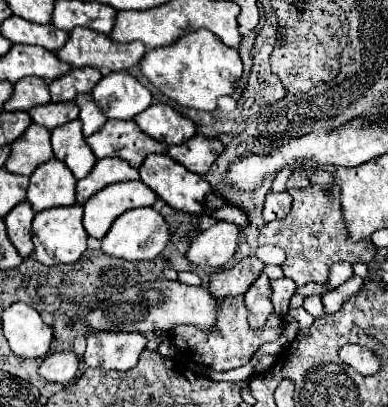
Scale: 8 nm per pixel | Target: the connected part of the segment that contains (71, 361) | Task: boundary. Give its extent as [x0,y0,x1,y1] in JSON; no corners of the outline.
[39,351,79,385]

